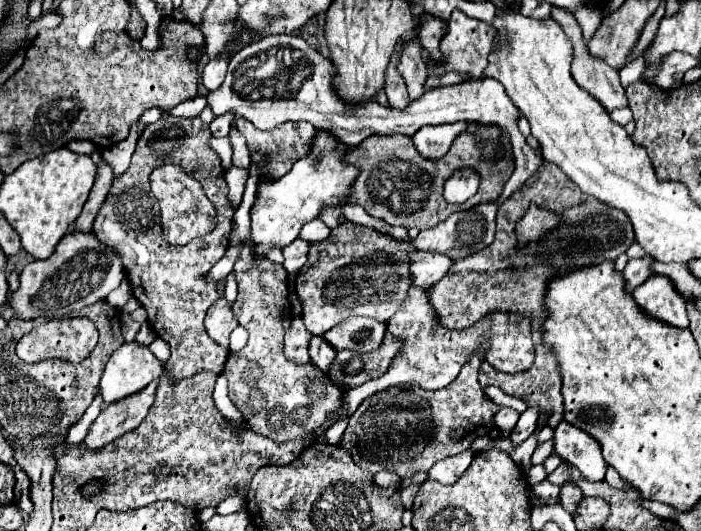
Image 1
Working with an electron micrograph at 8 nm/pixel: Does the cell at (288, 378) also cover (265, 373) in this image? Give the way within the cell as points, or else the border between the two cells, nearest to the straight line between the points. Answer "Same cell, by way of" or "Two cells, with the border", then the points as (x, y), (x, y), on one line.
Same cell, by way of (277, 374)

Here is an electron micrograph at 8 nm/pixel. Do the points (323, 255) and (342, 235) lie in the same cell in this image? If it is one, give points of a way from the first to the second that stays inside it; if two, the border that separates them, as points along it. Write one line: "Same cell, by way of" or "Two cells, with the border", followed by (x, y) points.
Same cell, by way of (322, 258), (343, 261), (352, 243)

